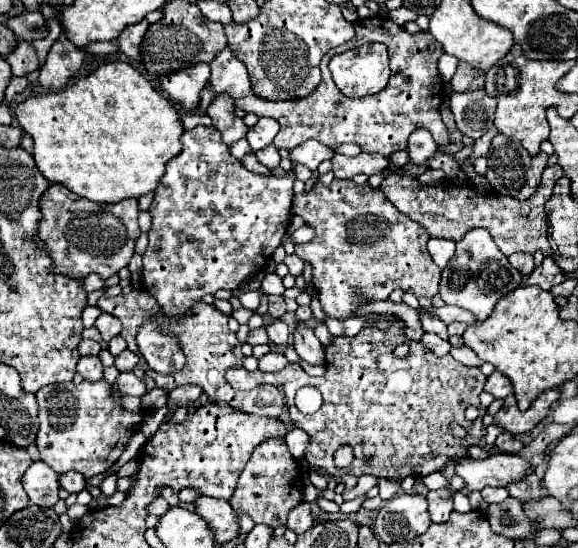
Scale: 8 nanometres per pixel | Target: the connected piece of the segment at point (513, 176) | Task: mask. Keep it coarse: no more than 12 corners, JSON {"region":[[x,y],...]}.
{"region":[[508,136],[492,138],[484,178],[496,192],[526,200],[548,156],[532,158]]}

